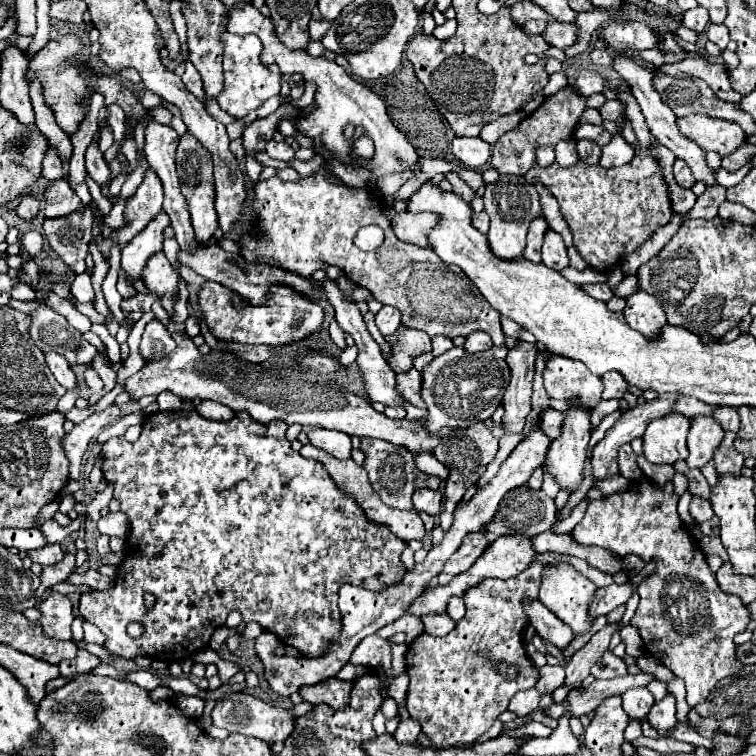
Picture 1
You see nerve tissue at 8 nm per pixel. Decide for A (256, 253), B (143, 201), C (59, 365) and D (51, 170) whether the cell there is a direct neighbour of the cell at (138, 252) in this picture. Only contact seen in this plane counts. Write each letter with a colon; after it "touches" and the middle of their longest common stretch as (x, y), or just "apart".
A: apart
B: touches (142, 229)
C: apart
D: apart

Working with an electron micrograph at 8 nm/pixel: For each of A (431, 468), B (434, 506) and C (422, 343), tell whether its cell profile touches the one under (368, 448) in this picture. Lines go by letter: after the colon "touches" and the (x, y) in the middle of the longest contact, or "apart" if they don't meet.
A: touches (422, 472)
B: touches (420, 488)
C: apart

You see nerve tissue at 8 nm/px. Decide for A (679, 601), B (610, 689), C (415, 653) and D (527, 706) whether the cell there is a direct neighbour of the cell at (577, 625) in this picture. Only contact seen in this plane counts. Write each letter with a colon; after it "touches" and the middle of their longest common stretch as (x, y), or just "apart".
A: apart
B: apart
C: touches (574, 569)
D: apart

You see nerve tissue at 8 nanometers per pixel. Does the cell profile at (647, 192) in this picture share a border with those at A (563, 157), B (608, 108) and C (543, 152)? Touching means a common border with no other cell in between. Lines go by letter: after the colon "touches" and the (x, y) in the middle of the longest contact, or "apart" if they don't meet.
A: touches (566, 166)
B: touches (621, 105)
C: touches (544, 166)

